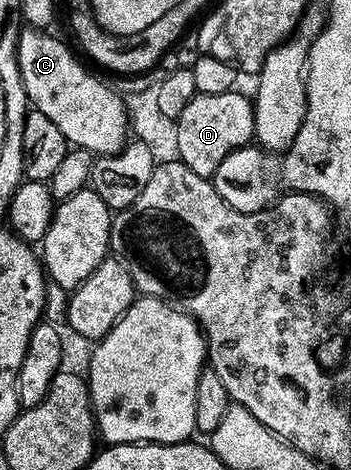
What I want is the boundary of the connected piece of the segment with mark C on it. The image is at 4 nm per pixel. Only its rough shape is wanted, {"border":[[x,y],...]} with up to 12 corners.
{"border":[[21,28],[29,104],[71,146],[127,146],[123,96],[69,47]]}

